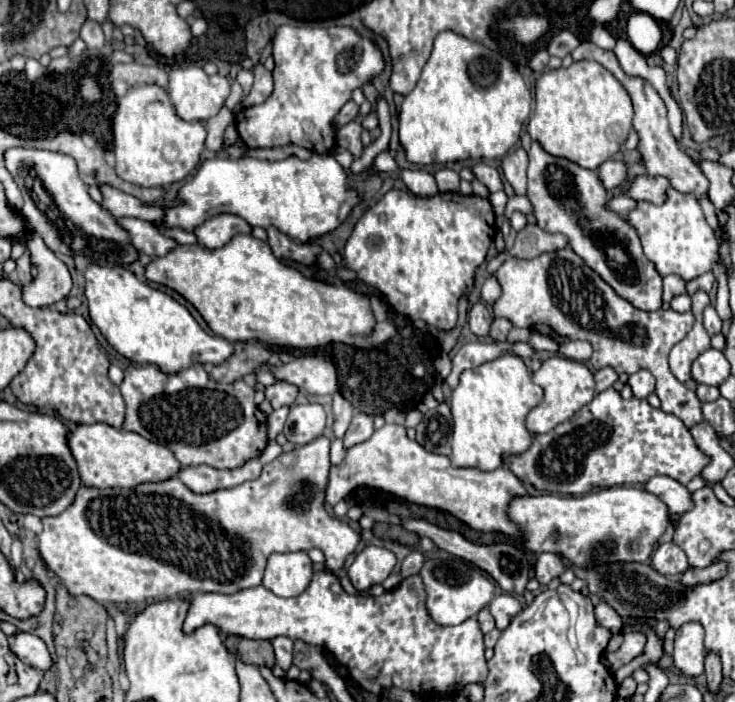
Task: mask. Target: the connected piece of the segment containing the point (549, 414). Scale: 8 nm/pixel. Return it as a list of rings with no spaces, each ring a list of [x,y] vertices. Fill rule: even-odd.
[[[559,355],[543,361],[541,369],[533,373],[533,383],[537,383],[545,391],[545,397],[543,397],[541,405],[537,405],[527,415],[527,429],[529,429],[529,433],[535,433],[535,435],[537,433],[547,433],[547,431],[555,429],[559,423],[567,421],[583,405],[587,405],[595,395],[593,373],[583,363],[567,359],[567,357],[559,357]]]

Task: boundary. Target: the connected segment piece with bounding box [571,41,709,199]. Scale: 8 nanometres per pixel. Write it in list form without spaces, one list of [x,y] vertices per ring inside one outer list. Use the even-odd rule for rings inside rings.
[[[583,41],[573,53],[571,53],[573,61],[581,61],[581,59],[589,59],[589,61],[597,61],[601,63],[605,69],[609,69],[619,81],[621,85],[629,91],[631,101],[633,101],[633,109],[635,109],[635,117],[633,117],[633,127],[639,133],[639,151],[643,155],[643,163],[647,167],[647,175],[651,177],[667,177],[671,181],[671,187],[681,191],[681,193],[689,193],[693,197],[701,197],[707,195],[707,177],[703,175],[703,171],[699,169],[699,165],[695,165],[675,143],[675,137],[669,131],[669,123],[667,123],[667,109],[663,99],[659,97],[659,93],[649,85],[649,81],[639,79],[639,77],[627,77],[623,73],[623,69],[619,67],[615,53],[613,51],[605,51],[595,47],[591,41]]]

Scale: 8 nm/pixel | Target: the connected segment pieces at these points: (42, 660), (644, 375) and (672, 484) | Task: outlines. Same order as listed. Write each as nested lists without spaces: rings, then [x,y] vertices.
[[[17,633],[9,643],[11,643],[11,651],[19,655],[19,659],[25,665],[31,665],[41,671],[49,671],[53,667],[53,659],[47,651],[47,645],[39,637],[31,633]]]
[[[641,369],[629,377],[629,385],[631,385],[635,397],[647,399],[655,391],[655,377],[649,371]]]
[[[653,477],[645,489],[667,503],[669,513],[687,513],[693,507],[691,491],[671,477]]]

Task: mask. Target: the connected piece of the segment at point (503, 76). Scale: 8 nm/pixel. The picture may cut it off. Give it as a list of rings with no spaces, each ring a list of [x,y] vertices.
[[[459,33],[437,35],[415,89],[399,109],[399,143],[415,165],[503,157],[517,141],[531,113],[531,91],[503,53],[469,41]]]

